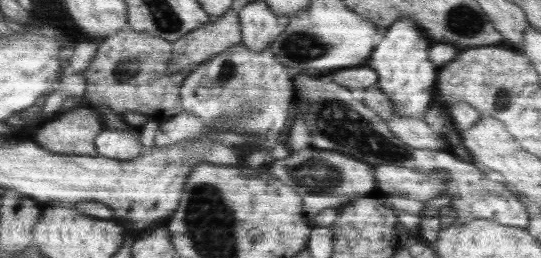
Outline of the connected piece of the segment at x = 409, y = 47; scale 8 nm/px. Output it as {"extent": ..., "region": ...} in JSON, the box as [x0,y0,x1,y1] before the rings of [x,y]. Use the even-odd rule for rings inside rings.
{"extent":[367,16,437,118],"region":[[[403,16],[401,20],[395,20],[382,35],[381,42],[373,49],[367,64],[377,74],[377,84],[381,92],[387,94],[387,98],[393,104],[393,113],[405,118],[422,118],[427,112],[431,100],[433,100],[433,86],[437,68],[427,56],[432,41]]]}

